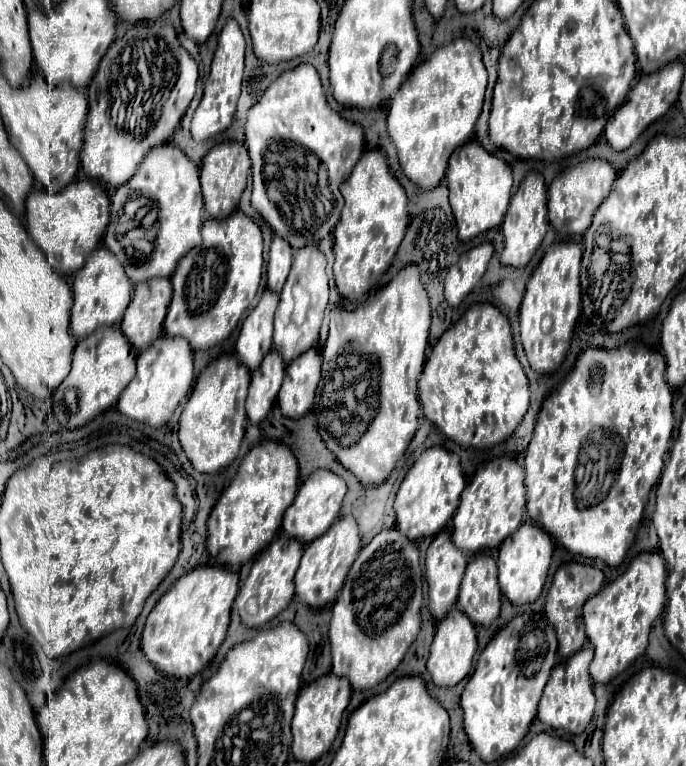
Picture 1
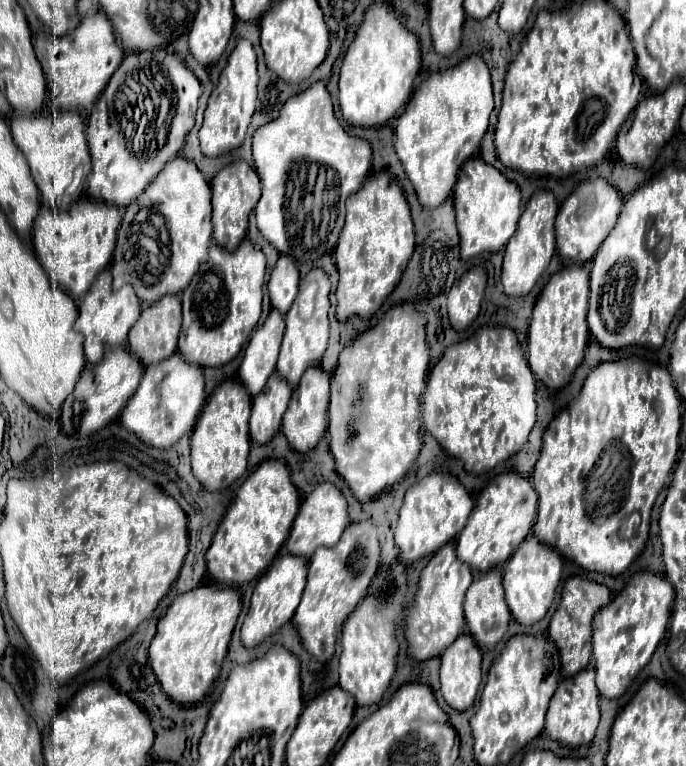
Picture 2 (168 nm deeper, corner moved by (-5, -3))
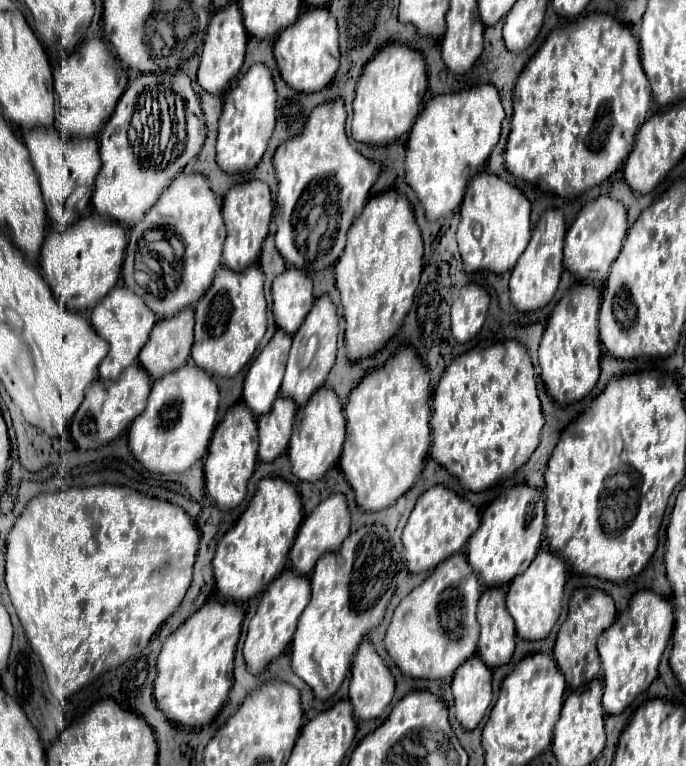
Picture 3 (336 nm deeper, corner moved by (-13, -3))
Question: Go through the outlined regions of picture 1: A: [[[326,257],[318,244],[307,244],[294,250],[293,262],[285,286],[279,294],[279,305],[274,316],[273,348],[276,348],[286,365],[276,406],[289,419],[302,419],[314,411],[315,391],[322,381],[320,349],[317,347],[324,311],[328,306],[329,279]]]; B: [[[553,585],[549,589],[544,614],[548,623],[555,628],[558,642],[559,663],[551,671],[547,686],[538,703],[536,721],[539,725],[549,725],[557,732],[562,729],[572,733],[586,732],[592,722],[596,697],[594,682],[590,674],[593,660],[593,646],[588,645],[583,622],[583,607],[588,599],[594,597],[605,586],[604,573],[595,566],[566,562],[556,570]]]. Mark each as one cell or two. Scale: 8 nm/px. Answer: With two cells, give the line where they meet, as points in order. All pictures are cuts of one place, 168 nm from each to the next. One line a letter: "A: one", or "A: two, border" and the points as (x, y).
A: two, border (316, 347), (308, 348), (286, 366)
B: two, border (587, 645), (584, 645), (566, 659), (559, 661)

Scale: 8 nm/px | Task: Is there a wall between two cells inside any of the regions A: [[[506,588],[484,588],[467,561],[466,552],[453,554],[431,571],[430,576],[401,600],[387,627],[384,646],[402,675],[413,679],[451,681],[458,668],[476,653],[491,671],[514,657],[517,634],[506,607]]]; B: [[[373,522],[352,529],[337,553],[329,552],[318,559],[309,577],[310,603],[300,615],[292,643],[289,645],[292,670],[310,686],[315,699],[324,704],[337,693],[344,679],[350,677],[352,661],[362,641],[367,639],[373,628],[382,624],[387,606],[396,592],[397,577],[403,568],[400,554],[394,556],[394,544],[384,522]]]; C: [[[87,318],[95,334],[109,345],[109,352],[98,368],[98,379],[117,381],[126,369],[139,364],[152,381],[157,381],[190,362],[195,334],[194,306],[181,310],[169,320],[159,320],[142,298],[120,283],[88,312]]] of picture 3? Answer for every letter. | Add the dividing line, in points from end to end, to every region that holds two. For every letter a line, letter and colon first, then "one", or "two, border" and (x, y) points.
A: two, border (484, 588), (476, 606), (476, 621), (478, 625), (477, 652)
B: one
C: two, border (159, 320), (151, 329), (148, 341), (138, 354), (138, 363)

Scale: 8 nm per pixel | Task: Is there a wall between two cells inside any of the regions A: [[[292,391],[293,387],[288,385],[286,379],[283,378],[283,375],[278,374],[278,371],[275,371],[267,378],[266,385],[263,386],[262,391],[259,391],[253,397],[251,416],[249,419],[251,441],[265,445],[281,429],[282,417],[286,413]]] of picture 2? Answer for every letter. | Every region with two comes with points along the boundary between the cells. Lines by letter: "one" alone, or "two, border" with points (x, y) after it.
A: one

